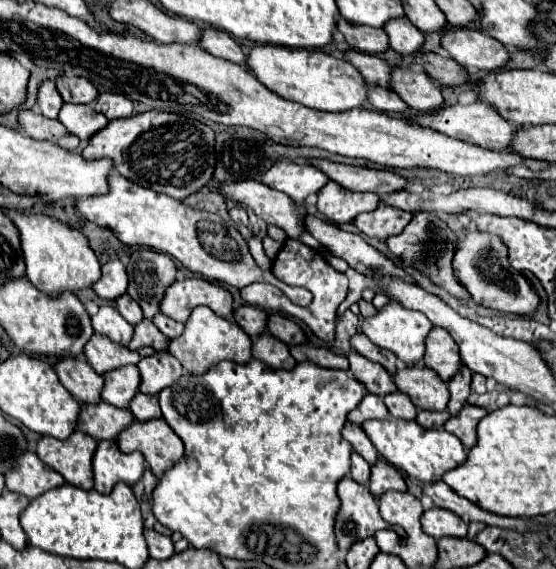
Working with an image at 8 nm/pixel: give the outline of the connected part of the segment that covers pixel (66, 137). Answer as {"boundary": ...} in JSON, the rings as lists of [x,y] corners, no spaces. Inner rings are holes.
{"boundary":[[[22,111],[18,121],[20,121],[20,127],[32,139],[40,139],[40,141],[48,139],[48,141],[54,141],[68,151],[74,151],[80,145],[80,139],[76,139],[72,133],[68,133],[66,127],[60,121],[52,121],[44,115],[38,115],[38,113],[32,113],[32,111]]]}

